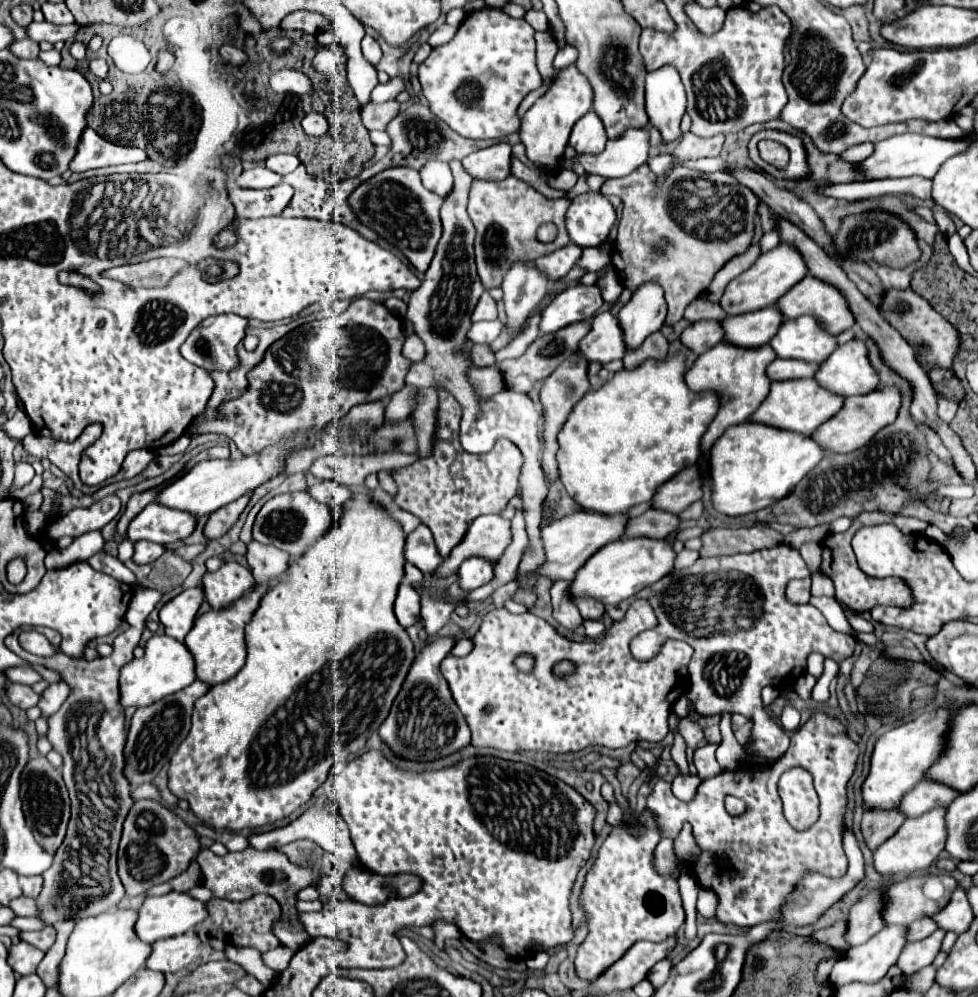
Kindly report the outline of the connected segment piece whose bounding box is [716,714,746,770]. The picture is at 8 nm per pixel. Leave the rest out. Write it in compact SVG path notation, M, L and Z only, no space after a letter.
M722 714L720 730L722 730L722 742L716 750L718 764L722 770L736 770L746 754L744 754L744 748L734 738L734 732L730 728L730 714Z

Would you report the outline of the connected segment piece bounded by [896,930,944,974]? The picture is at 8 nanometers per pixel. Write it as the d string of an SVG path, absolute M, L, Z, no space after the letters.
M936 930L934 934L930 934L924 940L906 944L900 958L898 958L898 962L896 962L896 966L902 970L902 974L914 974L914 972L922 970L924 966L932 964L932 960L940 952L942 938L944 938L942 930Z

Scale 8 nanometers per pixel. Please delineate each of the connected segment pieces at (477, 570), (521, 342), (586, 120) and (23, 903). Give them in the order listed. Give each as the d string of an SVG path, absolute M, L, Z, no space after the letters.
M468 558L458 568L458 584L464 592L472 592L472 590L488 584L492 578L494 578L494 572L492 572L490 562L482 560L482 558Z
M540 308L540 312L536 312L536 316L530 322L530 328L522 336L518 336L512 344L508 344L506 348L502 348L502 350L495 353L496 362L502 362L504 358L520 356L530 346L530 342L534 342L534 338L538 336L538 318L540 318L540 314L542 314L542 308Z
M590 110L574 128L570 134L570 144L576 148L576 152L588 152L588 154L600 154L606 148L608 136L604 130L602 120L594 110Z
M16 898L16 902L10 902L10 908L16 912L16 916L38 916L40 908L36 900L32 898Z

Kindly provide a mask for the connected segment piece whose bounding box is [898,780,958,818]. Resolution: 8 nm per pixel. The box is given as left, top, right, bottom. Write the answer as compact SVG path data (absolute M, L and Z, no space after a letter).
M922 780L902 798L898 810L906 818L918 818L934 808L946 808L956 798L956 794L958 792L948 790L948 786L938 786L936 782Z

